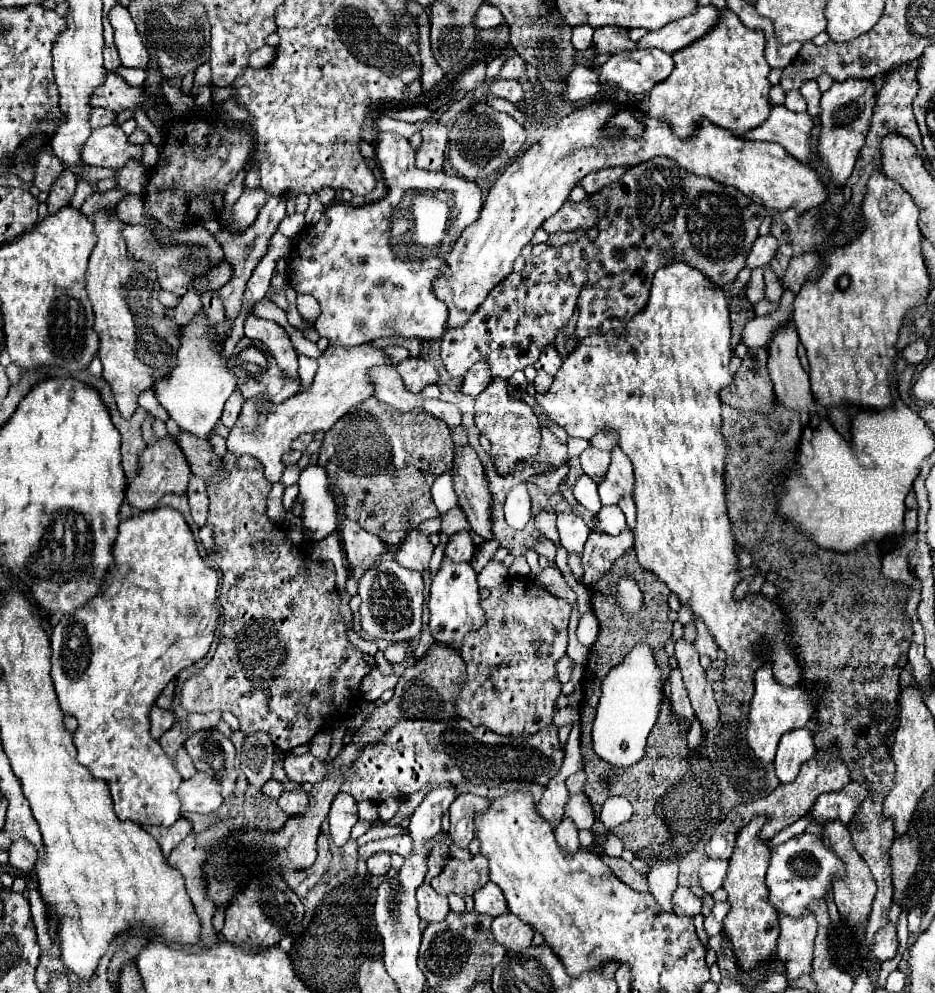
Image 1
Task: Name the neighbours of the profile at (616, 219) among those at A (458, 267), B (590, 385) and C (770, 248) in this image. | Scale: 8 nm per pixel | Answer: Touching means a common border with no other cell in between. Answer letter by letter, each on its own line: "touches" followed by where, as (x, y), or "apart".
A: touches (704, 176)
B: touches (649, 296)
C: touches (750, 250)

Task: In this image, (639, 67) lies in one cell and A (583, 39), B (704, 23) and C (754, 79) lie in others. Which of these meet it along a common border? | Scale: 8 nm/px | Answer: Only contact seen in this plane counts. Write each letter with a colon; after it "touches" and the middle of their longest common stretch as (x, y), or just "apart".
A: apart
B: touches (655, 48)
C: touches (668, 76)

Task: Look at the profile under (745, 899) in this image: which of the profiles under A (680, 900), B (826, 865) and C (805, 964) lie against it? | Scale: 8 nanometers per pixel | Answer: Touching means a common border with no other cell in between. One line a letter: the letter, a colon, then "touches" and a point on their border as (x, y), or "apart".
A: apart
B: touches (767, 886)
C: touches (778, 935)

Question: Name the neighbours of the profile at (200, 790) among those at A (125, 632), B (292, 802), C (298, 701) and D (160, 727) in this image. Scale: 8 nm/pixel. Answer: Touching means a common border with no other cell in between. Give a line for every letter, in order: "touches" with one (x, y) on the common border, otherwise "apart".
A: touches (179, 798)
B: apart
C: apart
D: apart

